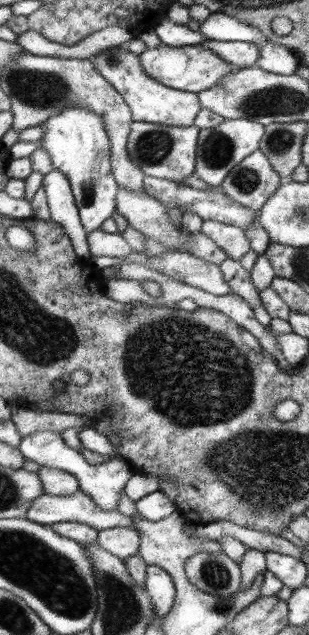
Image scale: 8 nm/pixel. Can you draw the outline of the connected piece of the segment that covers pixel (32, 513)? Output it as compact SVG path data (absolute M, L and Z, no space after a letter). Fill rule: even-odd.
M76 489L74 493L64 496L40 494L28 510L24 512L26 519L36 524L50 525L57 522L80 522L90 526L97 532L108 528L134 528L128 517L118 510L102 511L86 493Z

